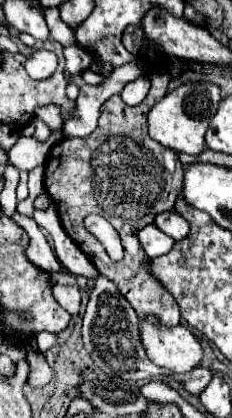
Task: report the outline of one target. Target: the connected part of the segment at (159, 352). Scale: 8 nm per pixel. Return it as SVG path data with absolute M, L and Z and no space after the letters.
M145 316L139 322L139 332L145 354L153 364L175 374L185 374L199 366L203 350L187 326L169 328L155 316Z

